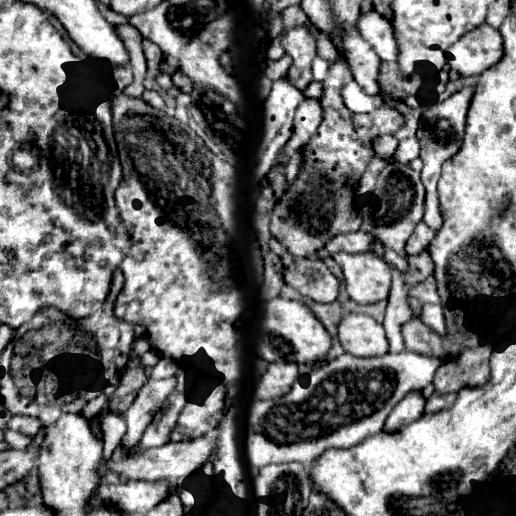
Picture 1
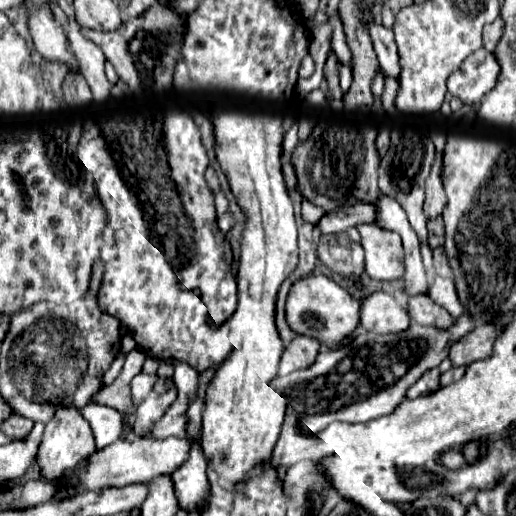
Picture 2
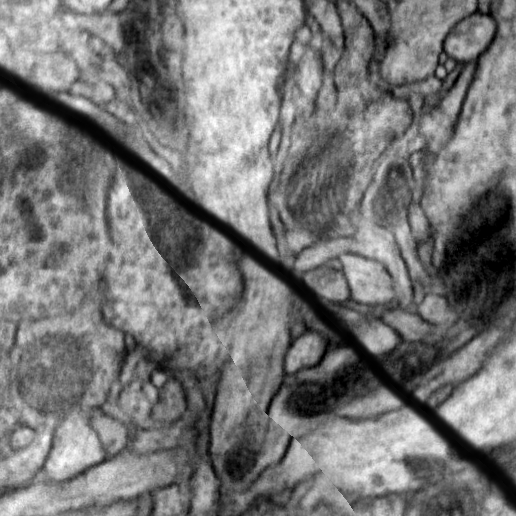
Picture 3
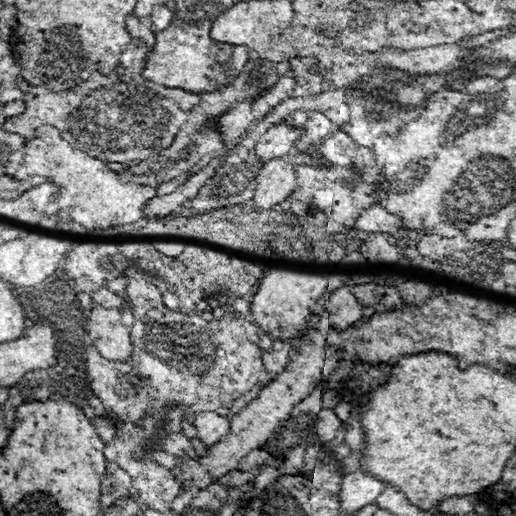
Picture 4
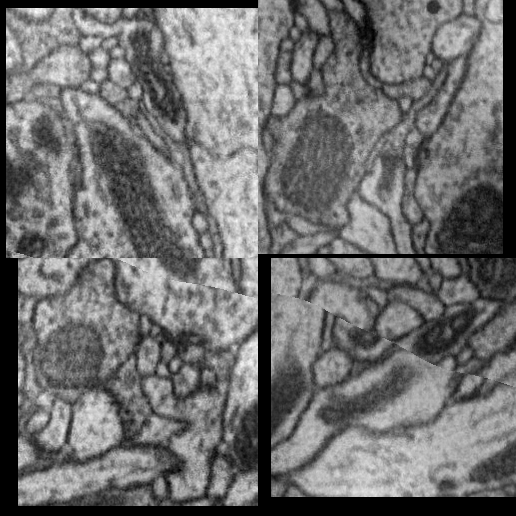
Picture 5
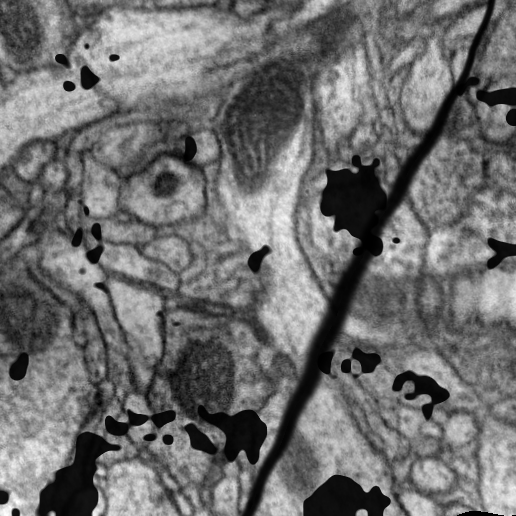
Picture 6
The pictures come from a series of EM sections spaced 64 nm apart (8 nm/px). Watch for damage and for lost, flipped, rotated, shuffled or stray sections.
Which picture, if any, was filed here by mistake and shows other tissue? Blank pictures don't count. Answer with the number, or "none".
4

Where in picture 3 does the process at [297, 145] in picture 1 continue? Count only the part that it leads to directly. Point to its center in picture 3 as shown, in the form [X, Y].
[327, 96]

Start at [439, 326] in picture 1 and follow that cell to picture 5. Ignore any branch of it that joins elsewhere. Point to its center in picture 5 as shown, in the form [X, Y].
[461, 290]

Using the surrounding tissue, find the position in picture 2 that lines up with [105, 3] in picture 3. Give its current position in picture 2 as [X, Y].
[115, 26]

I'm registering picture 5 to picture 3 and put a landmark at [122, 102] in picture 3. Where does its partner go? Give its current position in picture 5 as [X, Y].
[135, 106]

